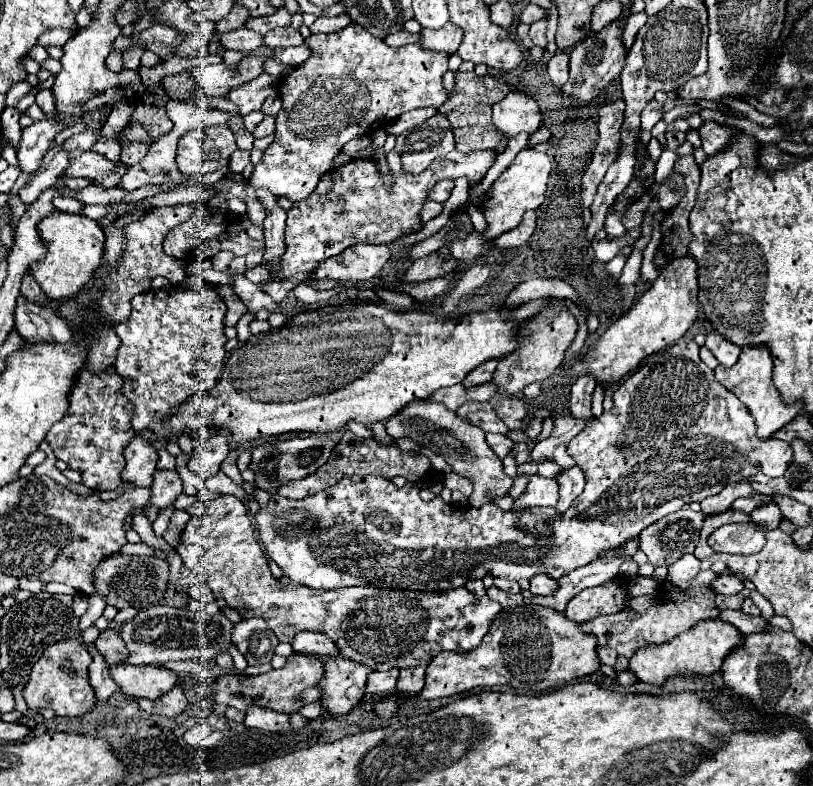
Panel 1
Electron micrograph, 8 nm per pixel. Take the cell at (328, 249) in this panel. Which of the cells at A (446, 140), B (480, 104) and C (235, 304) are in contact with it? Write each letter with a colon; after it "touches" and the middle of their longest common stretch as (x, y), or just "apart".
A: touches (428, 165)
B: touches (473, 151)
C: apart

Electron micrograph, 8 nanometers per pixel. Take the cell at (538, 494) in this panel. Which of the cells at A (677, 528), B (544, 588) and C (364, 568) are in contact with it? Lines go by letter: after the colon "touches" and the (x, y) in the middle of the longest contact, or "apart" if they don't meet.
A: apart
B: apart
C: touches (521, 510)

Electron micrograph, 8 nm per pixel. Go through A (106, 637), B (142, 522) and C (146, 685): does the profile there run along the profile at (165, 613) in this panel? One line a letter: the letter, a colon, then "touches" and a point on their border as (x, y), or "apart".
A: touches (125, 646)
B: apart
C: touches (141, 664)

